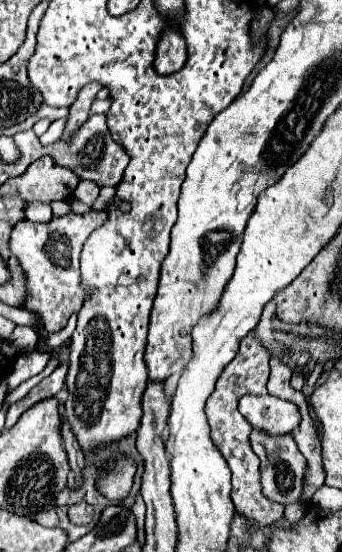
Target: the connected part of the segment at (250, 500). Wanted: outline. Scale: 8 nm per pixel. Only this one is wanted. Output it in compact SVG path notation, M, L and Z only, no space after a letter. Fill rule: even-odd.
M246 336L240 342L240 350L236 354L236 360L228 364L228 368L222 372L214 394L210 396L208 404L206 404L206 414L208 414L208 422L212 428L212 440L216 442L216 446L220 448L220 452L226 456L230 470L232 470L232 502L236 506L236 510L240 514L244 514L250 524L252 524L252 532L254 528L264 528L268 524L276 524L282 518L284 508L280 504L274 504L272 500L268 500L262 494L262 486L260 486L260 460L258 456L252 452L250 448L250 432L252 426L244 420L244 416L238 412L238 400L244 394L266 394L266 384L268 384L268 376L270 376L270 352L268 348L264 348L260 344L258 338L254 336Z

